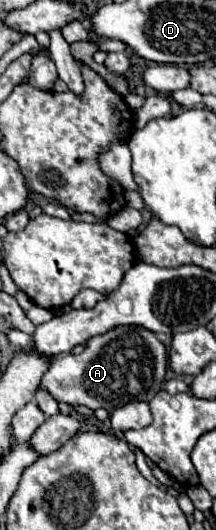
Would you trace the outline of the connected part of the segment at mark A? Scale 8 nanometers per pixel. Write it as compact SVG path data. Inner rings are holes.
M117 326L105 334L93 336L81 354L55 356L41 380L41 388L49 390L57 402L113 412L133 400L149 402L161 390L165 372L167 352L155 332L143 326Z

